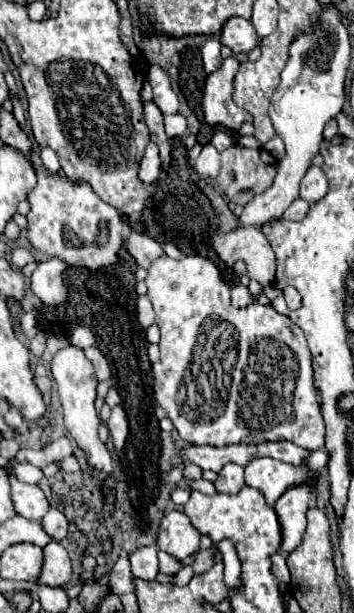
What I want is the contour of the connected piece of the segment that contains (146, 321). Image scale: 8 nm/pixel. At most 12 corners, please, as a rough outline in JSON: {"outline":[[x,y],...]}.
{"outline":[[148,296],[138,298],[142,328],[154,324],[154,308]]}

